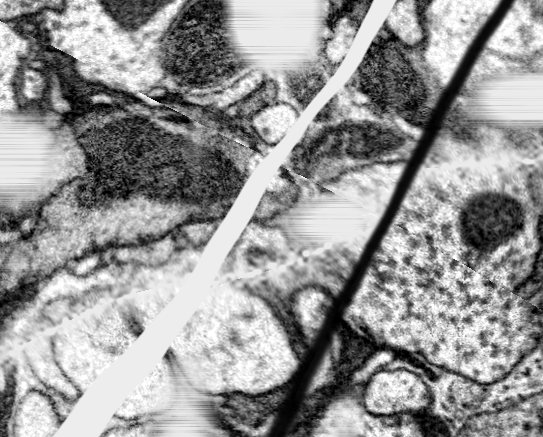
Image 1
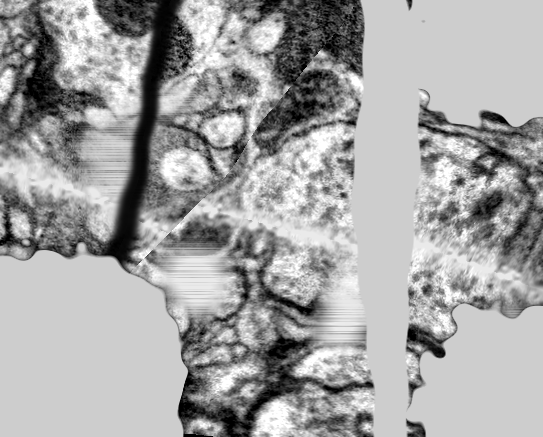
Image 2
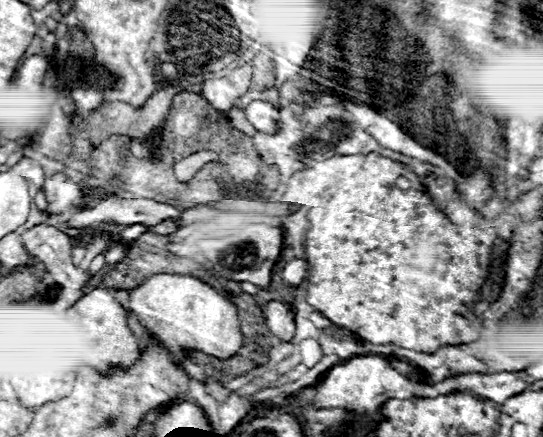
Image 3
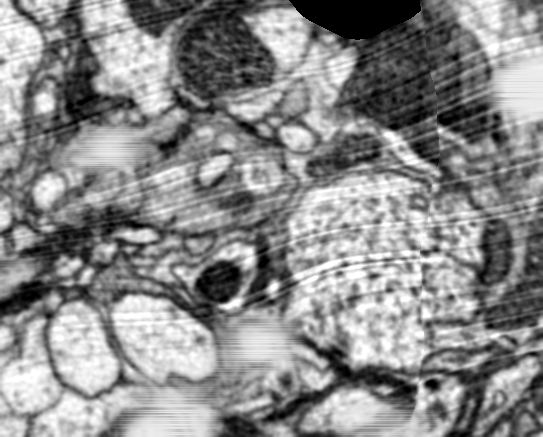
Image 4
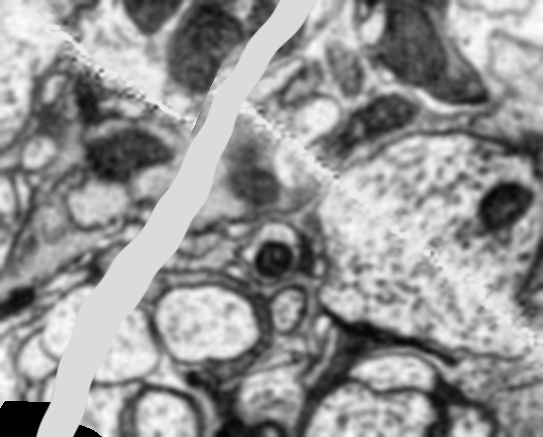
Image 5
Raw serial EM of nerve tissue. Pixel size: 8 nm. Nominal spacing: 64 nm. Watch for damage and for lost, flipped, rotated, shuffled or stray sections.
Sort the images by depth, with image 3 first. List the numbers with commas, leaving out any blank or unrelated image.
3, 4, 2, 5, 1

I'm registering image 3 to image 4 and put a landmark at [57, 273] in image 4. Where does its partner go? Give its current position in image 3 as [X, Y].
[73, 271]

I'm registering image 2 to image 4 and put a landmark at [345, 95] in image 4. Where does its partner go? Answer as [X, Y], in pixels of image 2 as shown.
[265, 67]

